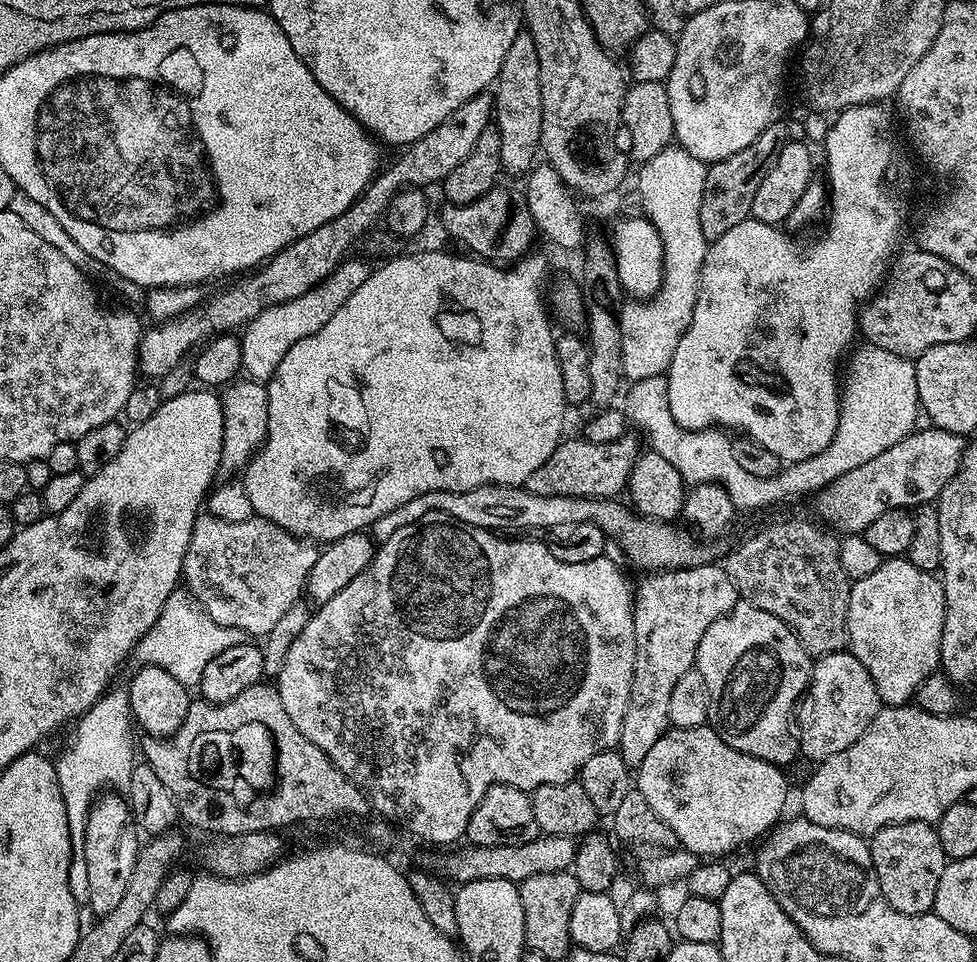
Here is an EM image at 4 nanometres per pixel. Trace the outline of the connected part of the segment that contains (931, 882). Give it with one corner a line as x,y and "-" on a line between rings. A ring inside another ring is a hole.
920,820
888,824
870,837
870,847
874,874
878,874
878,886
882,886
886,902
907,916
931,912
934,894
938,890
938,878
942,878
946,863
942,842
935,827

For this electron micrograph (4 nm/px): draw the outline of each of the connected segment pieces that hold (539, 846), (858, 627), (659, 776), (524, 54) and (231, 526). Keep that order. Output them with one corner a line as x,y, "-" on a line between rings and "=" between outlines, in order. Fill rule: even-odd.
541,834
530,842
522,842
522,846
456,846
449,851
453,852
444,860
443,875
456,886
486,878
502,878
519,886
523,880
531,878
534,874
558,874
569,871
576,857
576,845
577,841
570,836
=
888,558
880,563
878,570
874,570
874,574
869,574
866,578
855,581
850,590
850,602
848,603
848,643
853,656
858,658
858,662
862,662
862,666
866,666
866,670
870,674
870,678
874,682
874,686
878,690
878,698
881,705
899,706
907,704
913,699
918,690
918,686
922,686
922,682
926,682
926,678
930,678
930,674
934,674
940,668
940,647
942,646
942,622
944,621
944,611
946,610
946,602
944,601
944,585
939,575
927,572
926,570
918,570
918,566
914,566
907,558
=
711,726
672,728
665,732
662,738
658,738
658,742
654,742
654,747
650,749
650,754
646,754
646,758
642,758
640,767
634,776
634,784
644,795
646,802
650,802
654,814
658,814
658,818
662,818
662,822
666,822
666,826
670,826
670,830
674,830
679,847
685,848
687,852
694,853
697,858
724,858
727,852
742,847
750,840
758,839
757,841
759,841
761,837
771,832
777,824
781,823
782,817
785,815
785,813
783,814
784,807
788,804
788,780
784,777
784,772
785,769
779,764
771,764
762,758
754,758
750,754
742,754
738,750
734,750
734,746
726,743
=
526,30
516,35
502,62
502,70
494,88
494,127
502,138
501,169
507,175
509,172
512,176
520,177
531,172
540,152
542,94
538,50
534,46
534,38
=
201,514
196,517
190,534
190,546
184,559
183,583
203,604
205,610
221,626
230,626
248,633
249,637
267,638
274,625
283,618
290,606
301,603
306,592
308,575
318,562
320,548
313,541
303,539
279,528
268,520
253,518
242,522
226,522
217,516

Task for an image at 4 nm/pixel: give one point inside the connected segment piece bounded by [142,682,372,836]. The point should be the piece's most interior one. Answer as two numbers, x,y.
252,770

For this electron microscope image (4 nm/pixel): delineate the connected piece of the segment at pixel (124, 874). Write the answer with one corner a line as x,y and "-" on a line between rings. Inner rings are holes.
104,794
93,800
82,839
88,879
86,904
92,907
93,917
99,918
110,914
110,910
115,910
118,902
122,902
126,885
130,883
130,874
134,874
134,862
140,853
142,836
132,818
127,799
120,794

